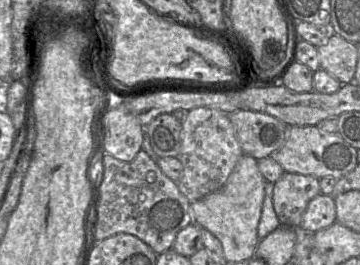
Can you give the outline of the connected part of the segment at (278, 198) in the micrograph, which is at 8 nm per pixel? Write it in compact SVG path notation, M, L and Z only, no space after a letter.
M285 172L273 188L273 206L281 226L299 229L309 202L320 193L317 177Z

